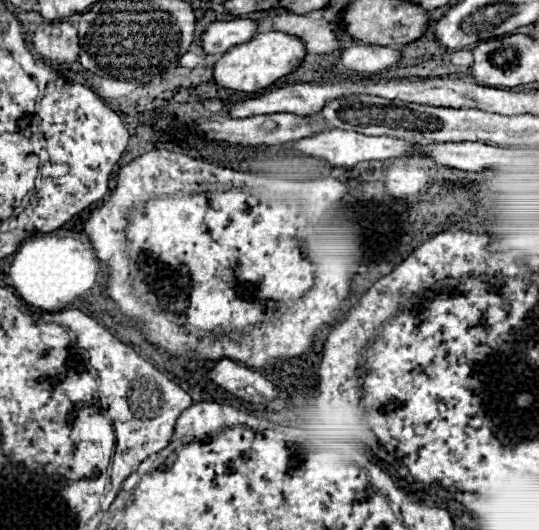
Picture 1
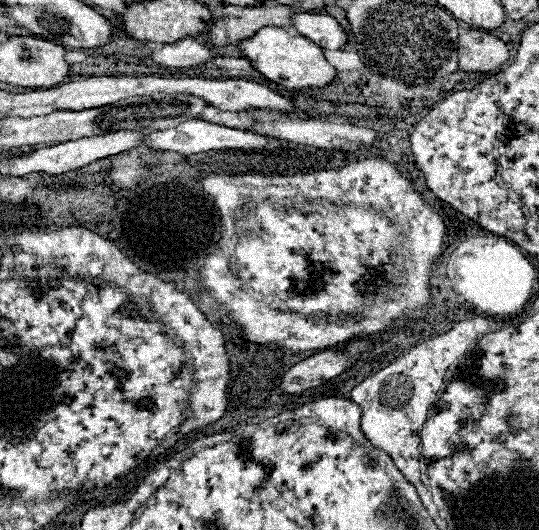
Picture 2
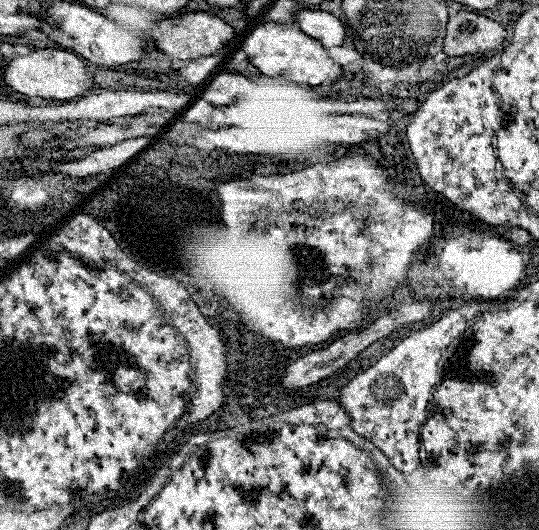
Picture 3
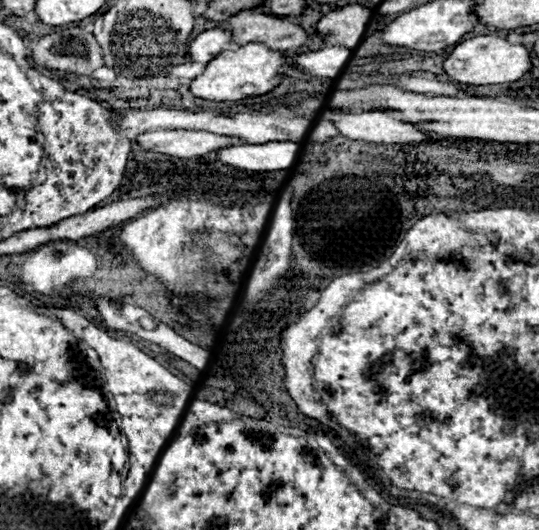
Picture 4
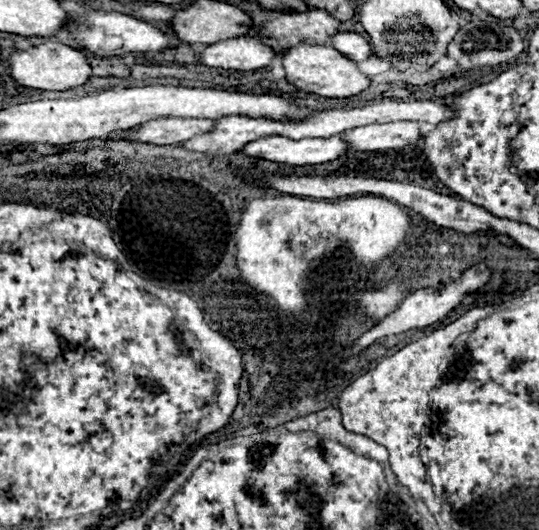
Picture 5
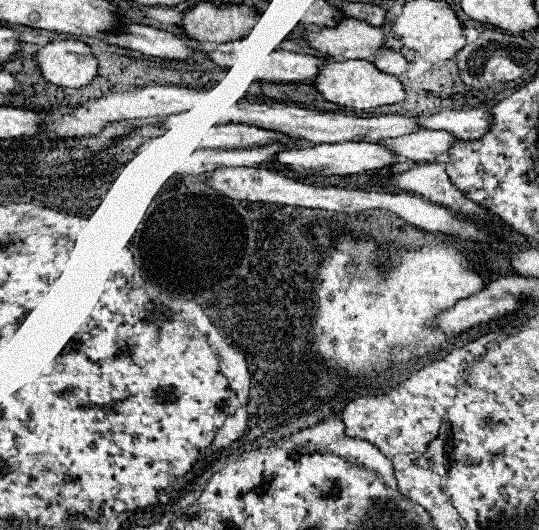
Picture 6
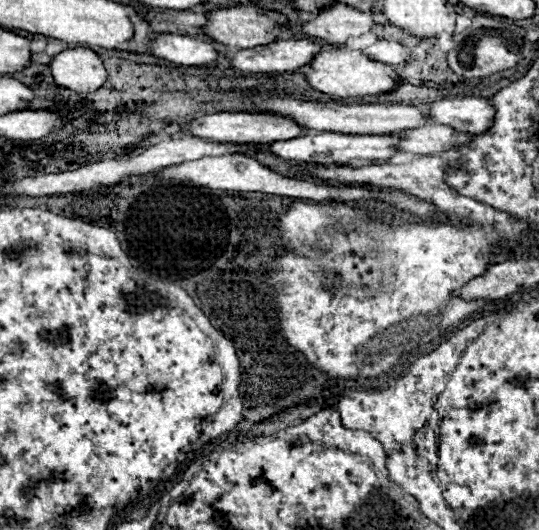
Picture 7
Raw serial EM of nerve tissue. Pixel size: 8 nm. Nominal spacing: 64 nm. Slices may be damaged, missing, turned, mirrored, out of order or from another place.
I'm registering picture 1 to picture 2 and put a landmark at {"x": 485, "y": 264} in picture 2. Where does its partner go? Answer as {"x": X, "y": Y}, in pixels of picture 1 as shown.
{"x": 58, "y": 260}

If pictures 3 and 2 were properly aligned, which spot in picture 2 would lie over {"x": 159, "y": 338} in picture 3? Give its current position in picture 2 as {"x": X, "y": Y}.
{"x": 167, "y": 348}

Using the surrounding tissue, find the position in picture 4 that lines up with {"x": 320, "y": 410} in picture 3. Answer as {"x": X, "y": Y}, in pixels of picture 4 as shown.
{"x": 200, "y": 407}

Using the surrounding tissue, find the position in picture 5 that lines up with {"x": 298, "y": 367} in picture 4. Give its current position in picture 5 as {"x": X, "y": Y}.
{"x": 223, "y": 382}

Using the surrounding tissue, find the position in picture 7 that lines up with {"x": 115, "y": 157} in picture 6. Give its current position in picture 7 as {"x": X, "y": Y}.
{"x": 122, "y": 163}

